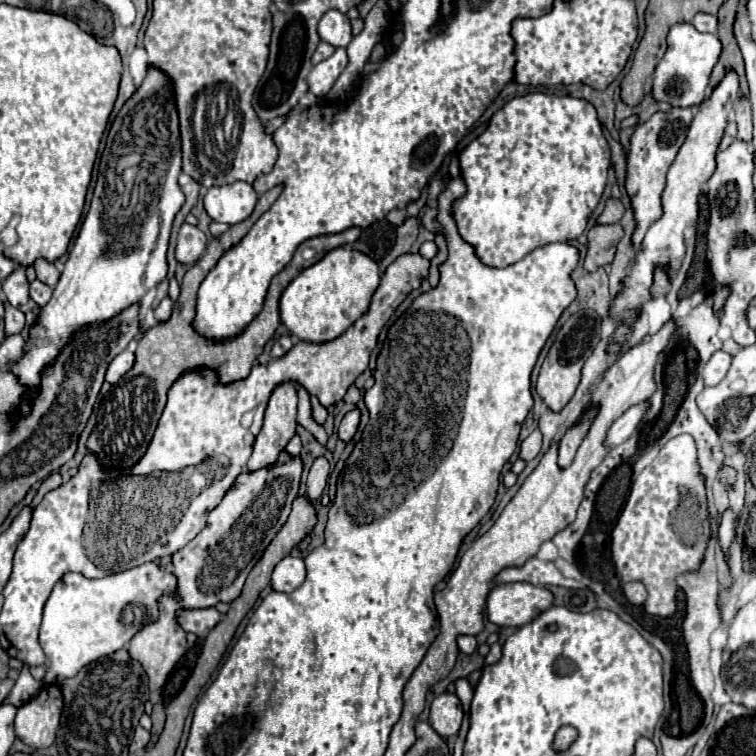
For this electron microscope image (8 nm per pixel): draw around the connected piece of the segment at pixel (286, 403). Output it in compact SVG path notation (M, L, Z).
M281 384L275 388L269 406L265 410L263 428L255 440L253 454L247 462L247 470L255 472L273 466L287 442L295 436L297 428L297 390L293 384Z

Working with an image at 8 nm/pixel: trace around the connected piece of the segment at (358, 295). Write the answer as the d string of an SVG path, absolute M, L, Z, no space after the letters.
M339 246L327 252L317 264L305 268L281 296L281 322L297 338L323 344L339 338L357 318L361 318L379 286L379 268L363 252L351 246Z

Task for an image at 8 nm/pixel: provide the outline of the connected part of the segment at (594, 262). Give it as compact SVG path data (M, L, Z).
M595 224L589 234L589 250L585 256L585 270L587 272L595 272L601 266L607 266L613 262L615 258L615 248L619 244L619 240L623 238L623 228L621 224L609 224L609 226L601 226Z

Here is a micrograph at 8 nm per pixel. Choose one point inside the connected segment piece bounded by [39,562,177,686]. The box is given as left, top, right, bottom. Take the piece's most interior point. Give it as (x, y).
(84, 620)

